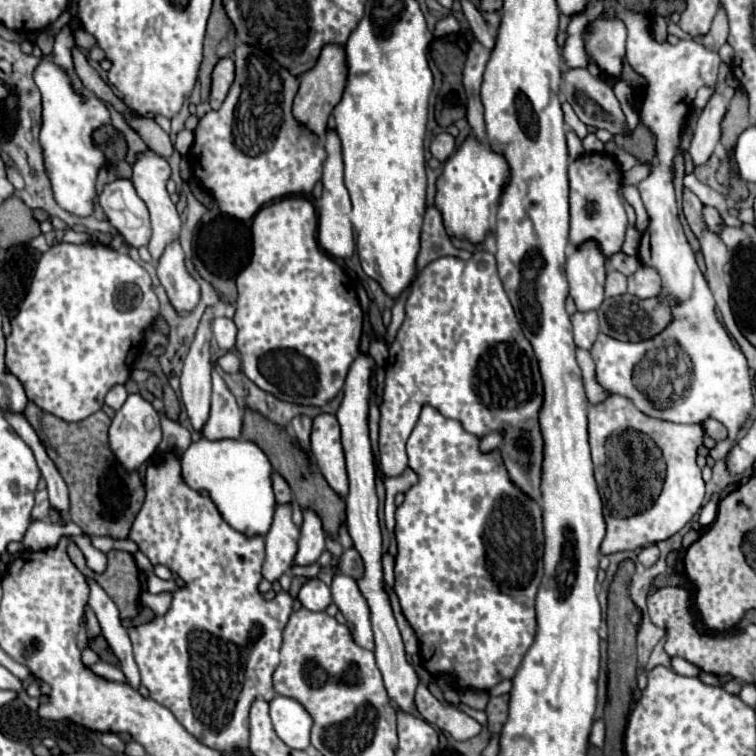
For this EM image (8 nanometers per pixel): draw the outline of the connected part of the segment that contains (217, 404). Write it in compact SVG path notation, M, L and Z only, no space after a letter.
M213 371L213 397L211 397L211 415L203 427L203 437L211 441L221 439L239 439L243 411L237 407L235 397L223 383L223 379Z

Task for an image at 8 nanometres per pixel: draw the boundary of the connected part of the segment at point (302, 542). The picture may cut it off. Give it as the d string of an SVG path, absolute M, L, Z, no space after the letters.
M305 511L293 567L313 565L323 551L325 551L325 533L321 527L321 519L313 511Z

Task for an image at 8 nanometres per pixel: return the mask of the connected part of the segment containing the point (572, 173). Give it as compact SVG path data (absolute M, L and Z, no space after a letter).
M605 153L583 155L569 165L569 185L571 185L571 243L579 245L587 239L597 239L601 251L609 257L617 253L625 239L627 215L623 203L617 195L617 187L621 185L621 173L613 157Z

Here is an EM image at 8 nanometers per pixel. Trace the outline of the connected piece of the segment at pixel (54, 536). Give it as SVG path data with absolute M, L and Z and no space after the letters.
M65 519L63 523L51 523L51 521L33 521L23 537L23 545L27 549L33 551L41 551L41 549L49 549L53 547L59 537L63 535L81 535L83 531L69 519Z

